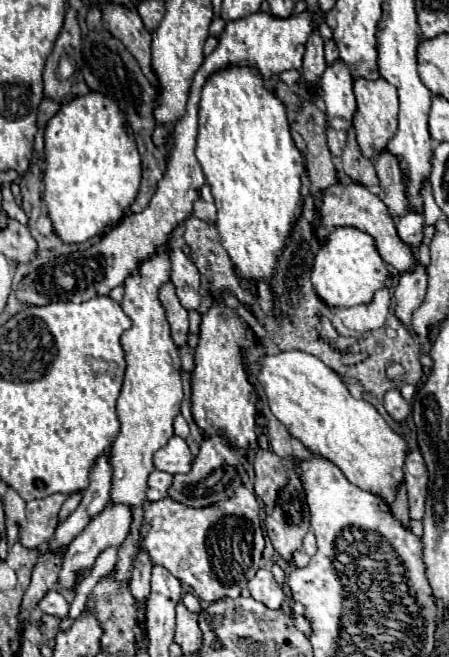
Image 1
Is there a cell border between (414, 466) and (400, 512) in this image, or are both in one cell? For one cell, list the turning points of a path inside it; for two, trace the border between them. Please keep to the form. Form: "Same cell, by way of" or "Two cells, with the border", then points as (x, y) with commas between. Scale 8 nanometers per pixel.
Two cells, with the border (403, 483), (405, 483), (406, 487), (409, 515), (411, 519)

